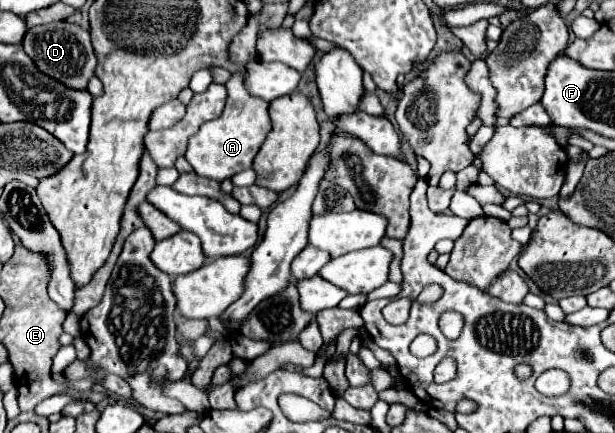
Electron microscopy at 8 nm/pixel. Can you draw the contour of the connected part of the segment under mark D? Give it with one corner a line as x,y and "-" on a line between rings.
53,22
53,24
29,28
27,34
25,34
25,38
23,38
23,48
35,60
35,64
37,64
37,68
41,72
45,72
51,78
67,84
69,88
85,90
89,78
95,74
97,58
93,54
89,32
83,30
77,24

